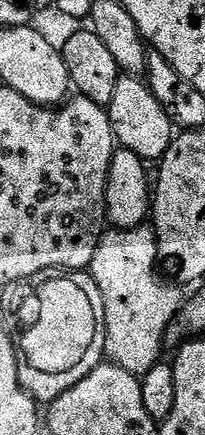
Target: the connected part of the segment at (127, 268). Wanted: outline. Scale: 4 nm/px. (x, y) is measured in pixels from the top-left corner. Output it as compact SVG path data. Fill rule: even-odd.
M149 226L106 231L88 271L95 286L99 286L105 307L105 356L108 363L118 364L132 376L145 376L162 359L165 335L183 307L182 289L159 275L156 232Z

